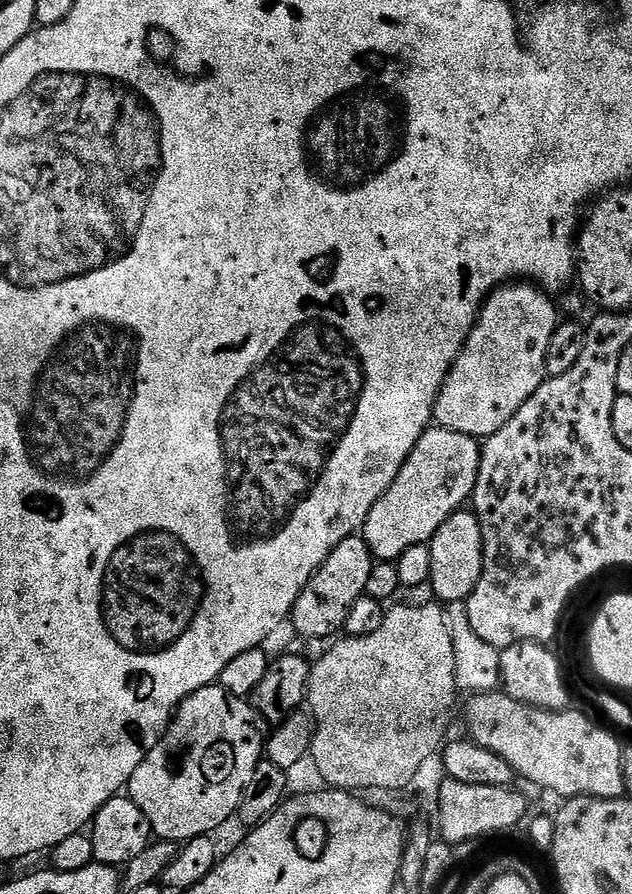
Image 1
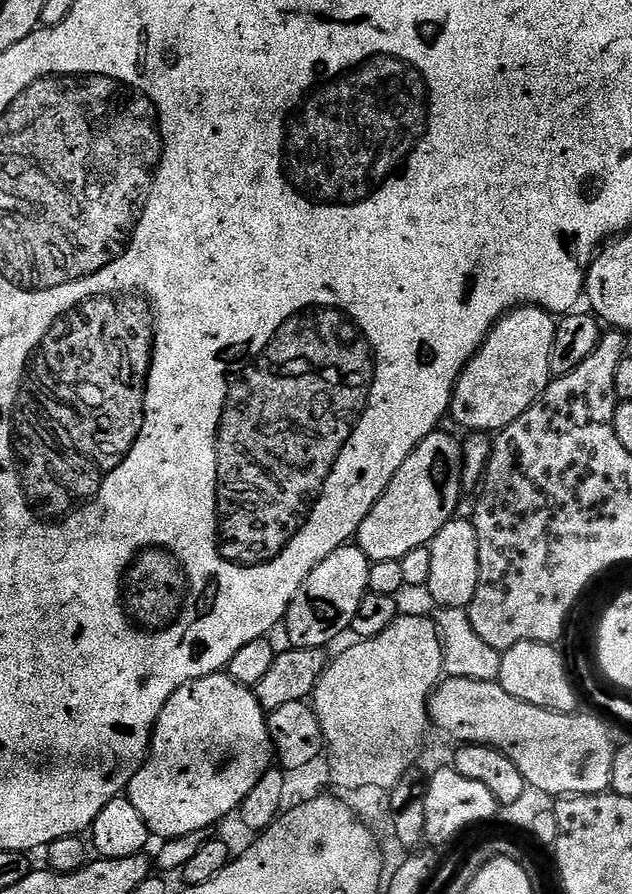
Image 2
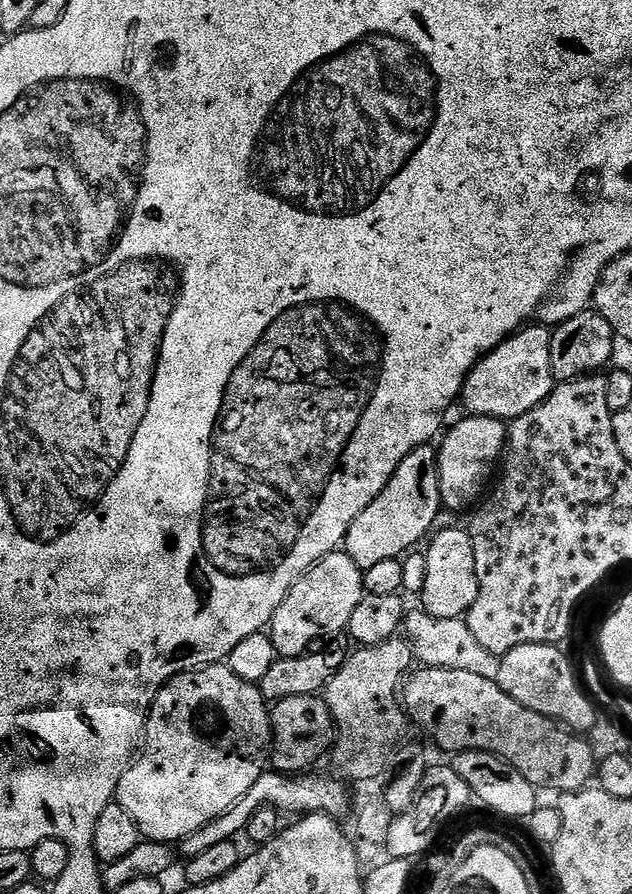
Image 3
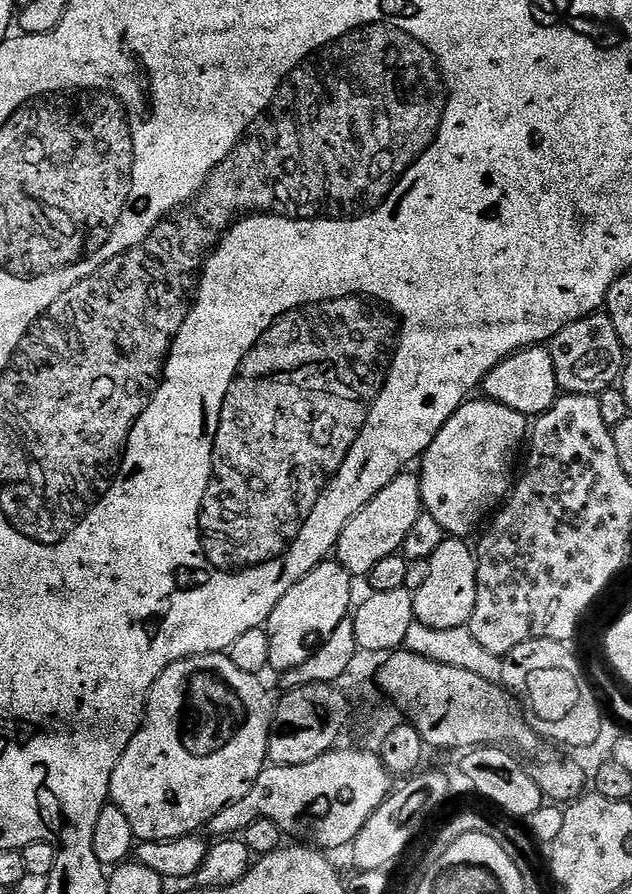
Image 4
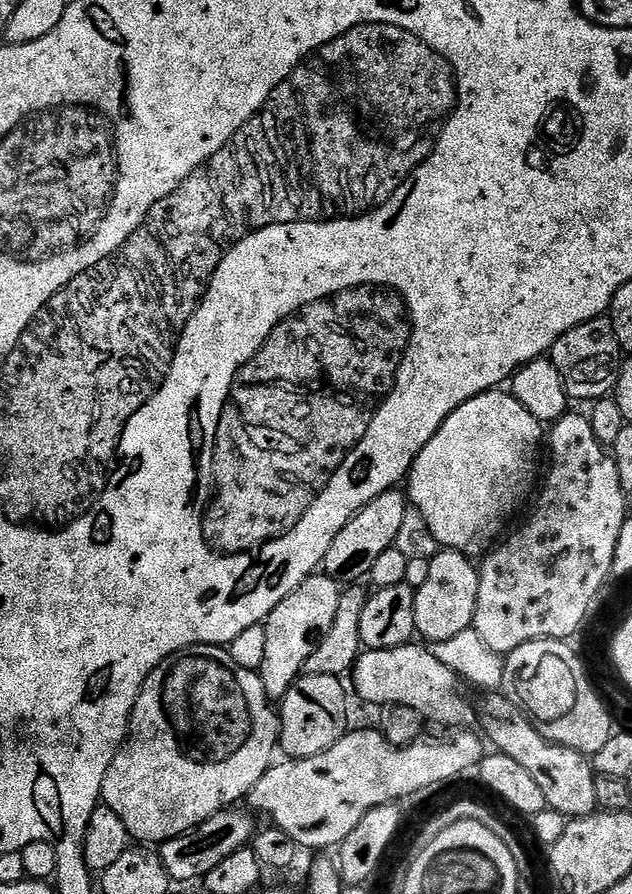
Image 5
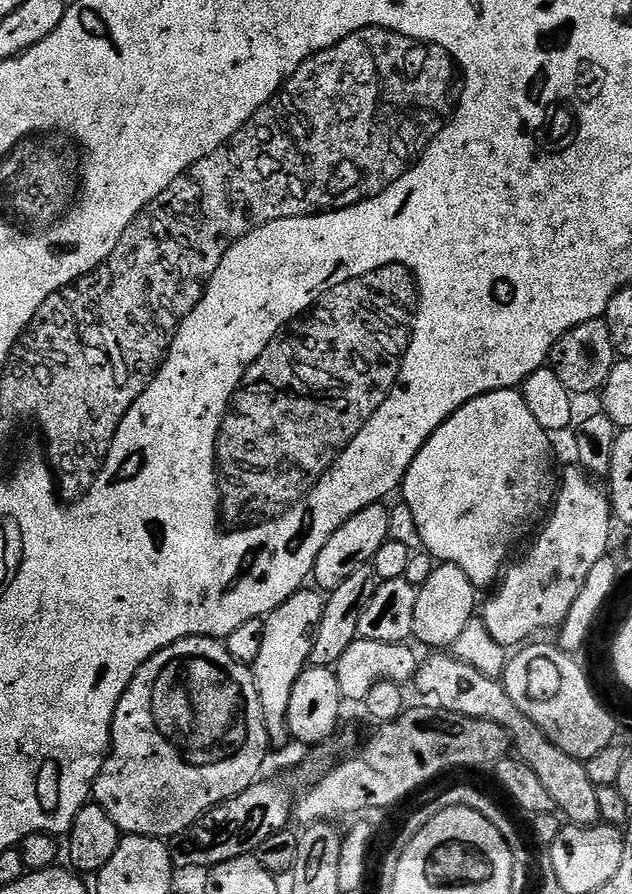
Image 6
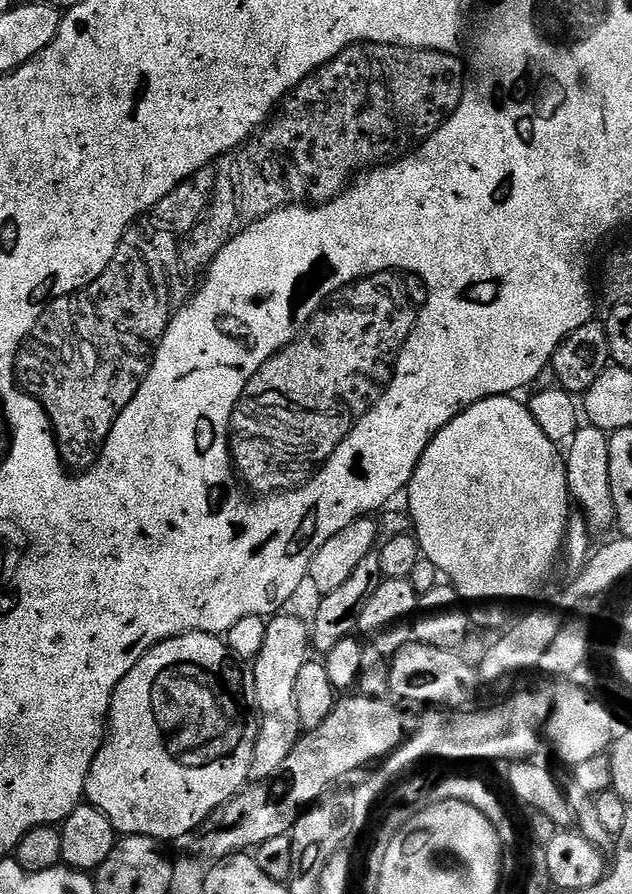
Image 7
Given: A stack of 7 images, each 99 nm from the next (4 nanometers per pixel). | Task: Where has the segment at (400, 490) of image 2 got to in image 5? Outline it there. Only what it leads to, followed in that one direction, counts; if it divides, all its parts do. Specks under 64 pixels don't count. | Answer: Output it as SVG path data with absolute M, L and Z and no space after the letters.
M393 490L374 498L370 506L366 506L334 538L330 550L326 550L326 558L322 565L322 572L325 576L332 577L337 582L360 582L360 579L371 573L374 562L381 554L386 554L397 543L400 531L404 528L404 519L410 513L410 504L405 493L400 490Z

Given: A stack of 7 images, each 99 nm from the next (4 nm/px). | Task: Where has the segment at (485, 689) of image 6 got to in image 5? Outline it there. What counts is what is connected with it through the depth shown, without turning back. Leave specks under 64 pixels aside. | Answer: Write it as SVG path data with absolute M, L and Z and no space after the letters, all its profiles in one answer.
M487 693L484 702L478 706L478 722L480 720L485 739L497 751L513 758L518 766L529 771L531 778L542 789L548 807L567 816L568 819L589 816L597 811L595 797L596 773L591 761L580 752L562 747L560 744L550 743L544 736L538 734L524 712L503 693Z

